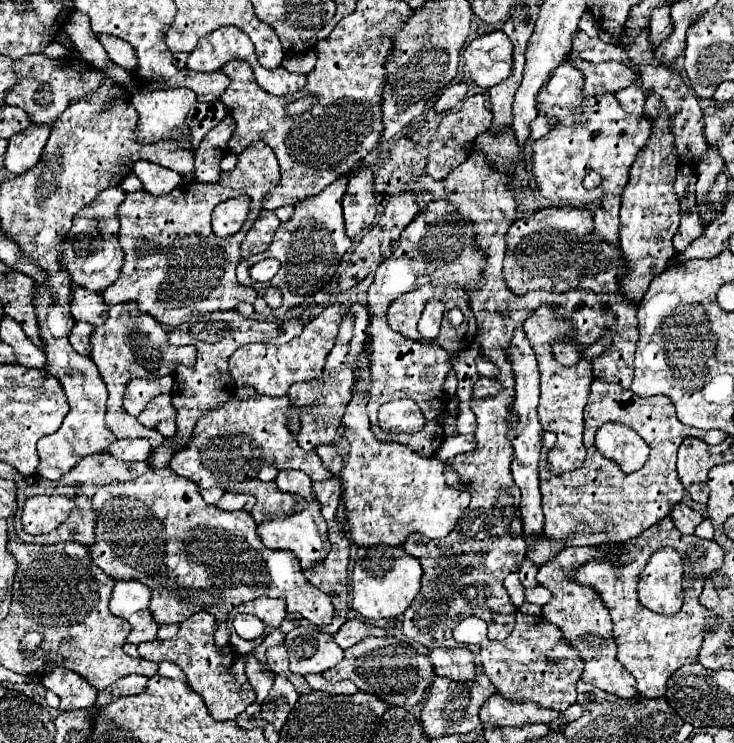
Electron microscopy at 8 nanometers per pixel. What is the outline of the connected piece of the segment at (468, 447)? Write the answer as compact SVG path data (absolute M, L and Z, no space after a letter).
M451 436L451 438L445 438L443 444L439 446L439 450L433 454L435 458L439 458L441 462L445 462L447 458L453 458L457 456L459 452L471 452L475 450L475 436Z

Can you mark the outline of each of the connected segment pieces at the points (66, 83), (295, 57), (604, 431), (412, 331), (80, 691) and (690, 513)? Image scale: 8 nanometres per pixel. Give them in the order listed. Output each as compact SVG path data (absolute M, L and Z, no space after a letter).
M29 54L27 58L15 60L13 70L17 74L17 84L7 92L5 102L23 108L35 124L49 124L49 126L57 120L57 116L67 108L69 102L87 96L103 82L99 72L89 62L85 60L79 62L71 56L51 60L43 54Z
M305 50L305 52L299 52L299 54L287 54L283 58L283 64L289 72L301 72L301 74L307 74L313 70L315 66L315 50Z
M609 422L597 430L595 436L597 450L615 460L623 472L639 470L649 458L649 446L627 426Z
M427 284L427 286L413 290L413 292L399 296L387 310L389 326L395 332L399 332L411 340L421 340L421 336L417 332L417 320L433 294L435 294L433 288Z
M53 670L51 674L45 674L41 684L55 692L61 698L59 710L83 710L95 704L97 690L81 676L75 674L73 670Z
M679 502L679 504L671 506L669 518L675 522L675 528L681 530L683 534L693 534L697 524L701 524L701 520L703 520L703 516L697 510L689 508L685 502Z

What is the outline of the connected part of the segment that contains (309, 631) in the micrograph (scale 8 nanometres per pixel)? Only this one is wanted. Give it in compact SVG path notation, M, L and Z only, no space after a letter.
M295 628L285 636L285 648L289 652L289 670L295 674L321 674L343 660L343 650L335 640L315 628Z

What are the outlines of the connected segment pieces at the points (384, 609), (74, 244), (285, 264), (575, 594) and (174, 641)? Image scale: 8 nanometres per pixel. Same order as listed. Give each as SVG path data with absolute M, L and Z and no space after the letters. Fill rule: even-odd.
M373 546L363 550L351 576L351 606L365 618L395 618L407 610L421 588L421 564L403 548Z
M121 186L107 188L73 218L73 226L67 232L67 238L61 242L61 266L69 272L73 284L93 292L103 292L119 278L125 254L117 242L117 206L123 202L123 198L125 190Z
M339 176L333 184L329 184L319 194L315 194L311 198L303 198L303 202L297 202L295 214L291 216L291 220L283 222L277 228L271 246L263 254L257 254L257 256L249 258L247 260L249 264L243 264L243 260L239 262L237 280L243 286L253 286L259 292L259 300L255 300L255 312L257 314L261 314L265 318L281 318L289 308L293 308L297 304L303 304L303 300L307 296L321 290L333 278L341 256L351 246L351 238L345 234L343 214L341 214L341 200L345 196L347 182L349 182L349 176ZM265 258L277 258L281 262L281 270L275 274L275 278L271 282L255 284L249 276L249 268L253 266L253 262L259 262L259 260L265 260ZM269 286L279 288L281 294L283 294L283 302L277 310L273 310L265 304L265 292L267 292Z
M571 546L571 548L561 550L553 560L549 560L545 566L539 568L537 582L553 594L549 604L543 606L543 616L551 624L559 626L559 630L563 632L563 638L583 658L583 664L585 664L583 674L581 674L583 682L589 682L589 684L593 684L605 692L611 692L619 698L633 698L637 694L635 678L631 674L627 674L627 670L615 658L615 640L611 634L609 610L605 608L605 604L601 602L601 598L595 590L579 586L567 578L567 570L575 570L589 558L601 558L603 552L605 552L603 546L581 546L581 548Z
M207 612L193 614L189 620L185 620L171 640L149 640L139 644L139 656L145 660L161 662L169 660L175 662L187 676L187 684L203 698L203 702L209 708L211 718L215 720L235 720L249 704L255 702L255 690L249 684L249 678L245 674L245 654L237 654L231 648L219 648L215 644L215 618Z

